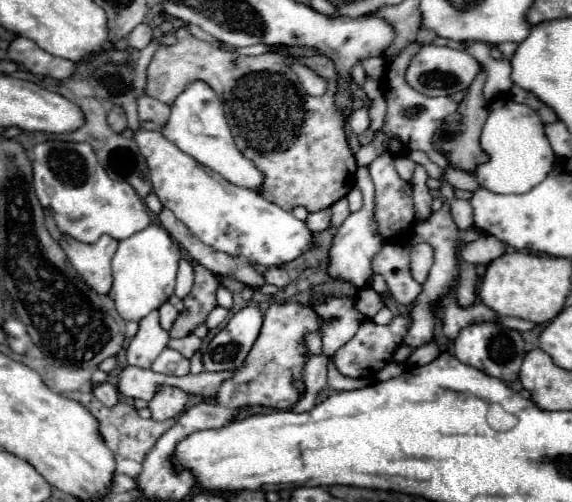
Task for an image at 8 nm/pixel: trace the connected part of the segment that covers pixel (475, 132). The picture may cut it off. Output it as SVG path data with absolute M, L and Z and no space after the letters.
M481 71L479 77L473 81L471 89L467 91L467 95L463 97L463 101L459 103L457 113L461 115L461 119L455 121L455 123L445 123L443 127L437 129L437 133L433 137L433 145L447 157L449 165L455 167L455 169L461 169L465 173L473 173L477 169L477 165L487 161L487 153L479 145L479 135L481 135L483 123L487 119L487 107L489 107L485 97L483 97L483 91L481 91L483 83L485 83L485 73Z

